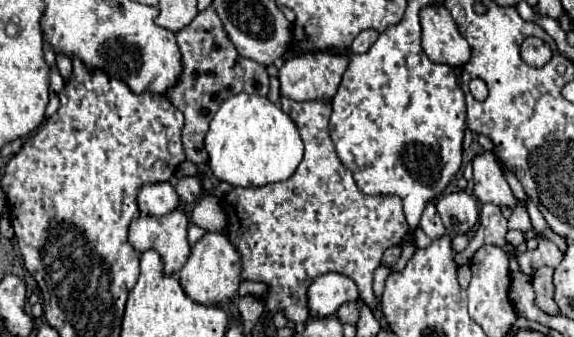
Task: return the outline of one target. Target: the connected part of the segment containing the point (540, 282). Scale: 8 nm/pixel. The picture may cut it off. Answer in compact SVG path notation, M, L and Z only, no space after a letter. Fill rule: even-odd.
M540 267L532 275L532 285L534 285L534 291L536 291L536 305L550 315L558 315L558 307L552 299L552 293L554 293L552 273L554 273L552 267Z

